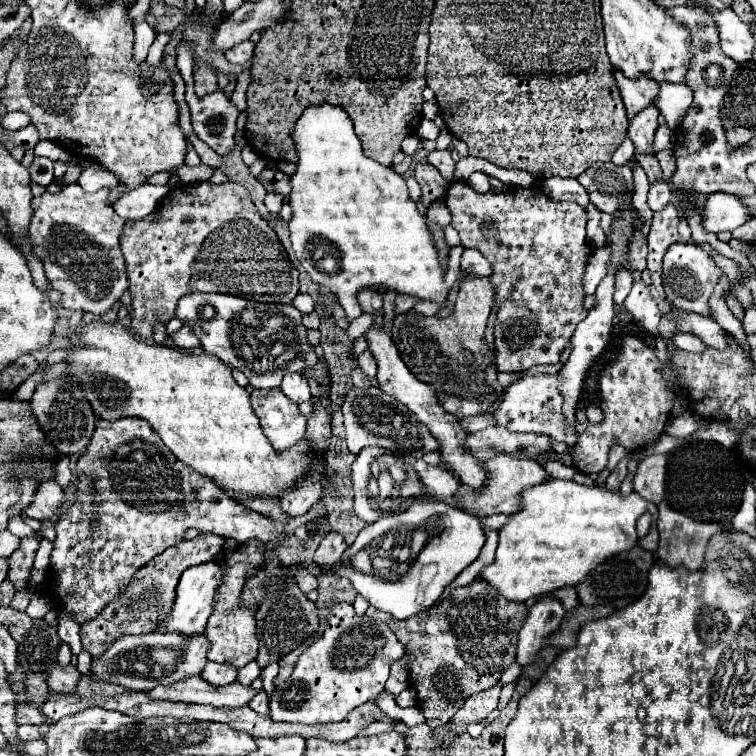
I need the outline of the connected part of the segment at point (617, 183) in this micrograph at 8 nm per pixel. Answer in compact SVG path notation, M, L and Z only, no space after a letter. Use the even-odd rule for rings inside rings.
M612 162L590 166L586 172L578 176L578 182L588 190L592 204L606 214L614 214L618 210L618 204L632 194L632 170L628 166L614 166Z

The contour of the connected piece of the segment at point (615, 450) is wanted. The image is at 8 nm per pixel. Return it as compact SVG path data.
M614 444L609 452L607 468L613 471L616 468L616 464L624 458L624 454L626 454L626 450L620 444Z

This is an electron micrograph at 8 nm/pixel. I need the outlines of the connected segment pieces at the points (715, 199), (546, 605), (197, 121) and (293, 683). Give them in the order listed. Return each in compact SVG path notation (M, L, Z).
M712 192L702 206L702 230L718 234L726 230L734 230L750 220L750 212L742 206L742 202L726 192Z
M542 596L536 604L532 604L528 618L524 620L518 632L518 656L516 662L520 666L534 660L534 656L544 648L544 638L558 628L564 618L564 606L554 596Z
M186 78L186 102L190 106L196 136L216 154L228 154L234 148L238 118L236 106L220 90L210 96L196 98L194 86L190 86L190 78Z
M338 602L330 608L326 628L320 638L316 638L314 644L300 656L290 682L286 680L272 692L270 716L276 722L340 722L356 706L362 706L384 690L392 662L402 656L404 646L384 622L358 616L352 604Z

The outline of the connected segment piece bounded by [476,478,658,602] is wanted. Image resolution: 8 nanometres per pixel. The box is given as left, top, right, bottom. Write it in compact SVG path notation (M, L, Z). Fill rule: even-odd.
M554 478L522 490L520 502L522 502L522 508L510 514L510 520L498 530L496 560L492 564L486 564L482 572L476 576L478 580L494 588L496 594L504 596L510 602L526 602L528 598L554 592L562 586L576 586L606 556L620 554L636 546L638 542L636 520L646 512L648 514L658 512L654 502L648 502L634 492L622 498L618 492L610 492L606 488L580 486L572 480L554 480Z

